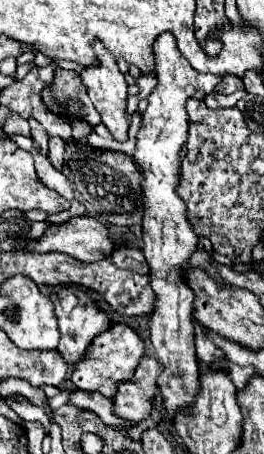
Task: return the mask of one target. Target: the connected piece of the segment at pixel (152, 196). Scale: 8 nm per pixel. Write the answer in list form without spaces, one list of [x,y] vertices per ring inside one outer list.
[[[169,32],[159,34],[153,42],[155,54],[155,76],[157,86],[149,94],[149,106],[143,114],[143,126],[137,134],[135,162],[139,164],[145,182],[143,182],[143,254],[149,264],[149,284],[155,292],[155,310],[149,320],[151,342],[159,362],[163,362],[165,370],[159,376],[159,390],[163,396],[163,404],[173,416],[179,408],[189,406],[195,398],[195,390],[199,384],[199,366],[195,358],[193,344],[193,326],[191,326],[191,310],[195,294],[187,286],[185,270],[189,268],[189,258],[197,250],[197,234],[187,222],[185,202],[175,194],[175,186],[179,184],[179,154],[181,146],[187,140],[189,118],[185,112],[185,102],[189,98],[203,100],[207,94],[215,90],[215,86],[225,76],[201,74],[197,72],[177,50],[175,36]]]

